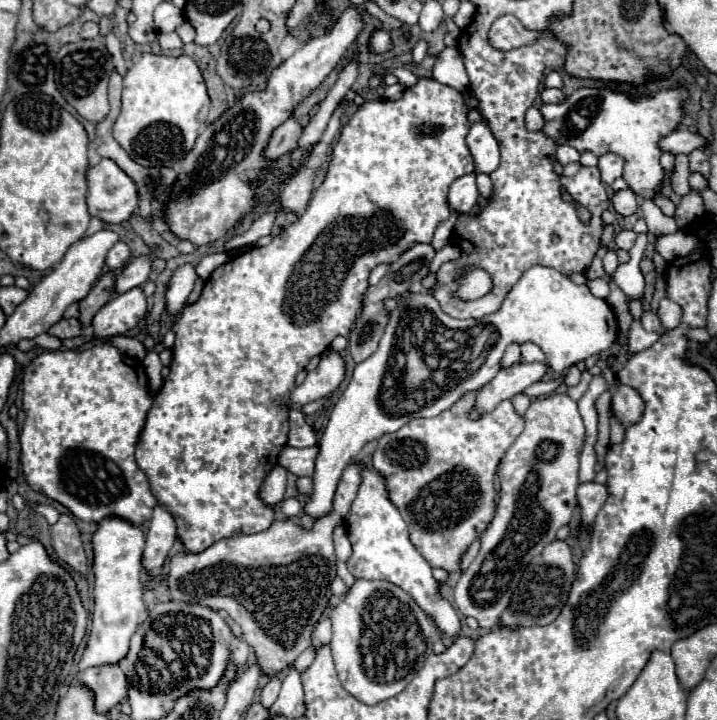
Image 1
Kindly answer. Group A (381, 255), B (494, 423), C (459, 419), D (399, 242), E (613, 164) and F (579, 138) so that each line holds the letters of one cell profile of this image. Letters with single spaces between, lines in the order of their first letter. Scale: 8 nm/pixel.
A D
B C
E
F

